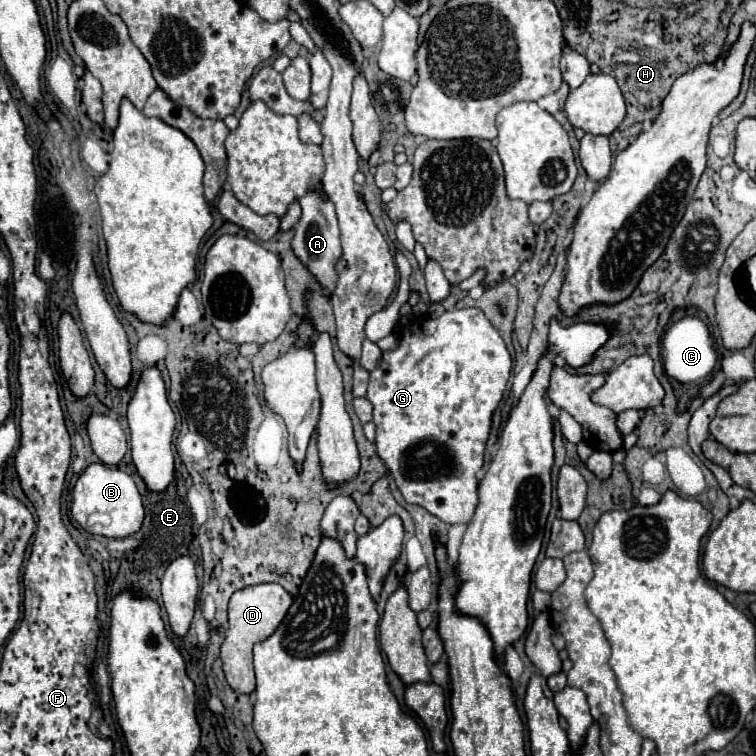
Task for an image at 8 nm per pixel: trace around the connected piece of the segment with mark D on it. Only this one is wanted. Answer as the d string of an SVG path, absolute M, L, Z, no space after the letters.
M278 583L250 585L250 587L244 587L232 595L230 609L228 609L230 627L228 627L228 635L222 643L222 663L224 663L226 681L236 693L250 695L256 689L256 677L254 677L254 665L252 665L252 647L254 647L254 643L268 639L278 629L278 625L282 623L290 605L292 605L290 593Z

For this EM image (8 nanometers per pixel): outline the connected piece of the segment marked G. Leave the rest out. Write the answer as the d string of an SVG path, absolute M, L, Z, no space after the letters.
M472 307L472 309L452 309L446 311L440 317L416 317L412 321L410 327L406 327L400 335L400 343L396 349L390 351L382 351L382 361L380 365L370 373L370 385L368 385L368 401L374 405L374 425L376 425L376 453L378 457L386 463L392 479L396 481L400 493L404 495L404 499L408 503L420 505L424 507L428 513L432 513L434 517L442 519L444 523L468 523L470 517L474 515L476 503L478 503L478 479L476 473L480 471L480 467L484 465L484 451L486 451L486 441L490 437L490 427L492 427L492 415L496 411L496 407L502 401L506 383L510 379L510 371L512 371L512 357L506 349L504 339L500 337L500 333L496 331L496 327L486 319L486 315Z

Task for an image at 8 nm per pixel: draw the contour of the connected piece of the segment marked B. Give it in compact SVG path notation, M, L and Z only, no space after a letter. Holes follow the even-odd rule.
M92 463L76 481L74 489L72 489L72 517L90 533L94 535L102 535L102 537L128 537L132 533L136 533L144 521L144 507L142 497L136 489L134 479L120 471L120 469L112 469L110 465L104 463ZM100 515L104 517L104 523L98 519L98 523L94 523L94 519Z

